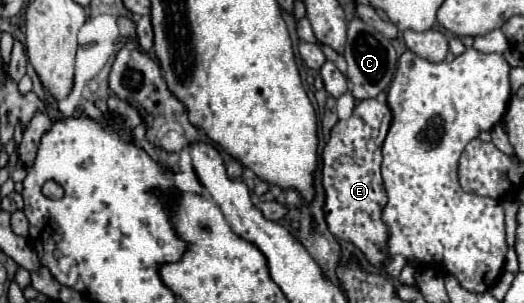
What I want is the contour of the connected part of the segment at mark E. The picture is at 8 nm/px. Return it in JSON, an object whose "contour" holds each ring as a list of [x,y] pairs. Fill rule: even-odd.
{"contour":[[[365,99],[359,101],[353,109],[353,115],[349,119],[339,121],[331,137],[321,153],[323,161],[323,189],[325,189],[325,221],[329,225],[329,231],[343,241],[351,241],[365,259],[377,267],[383,269],[389,255],[387,255],[387,243],[389,243],[389,229],[381,217],[385,205],[387,205],[387,191],[381,177],[381,147],[389,133],[393,121],[393,113],[387,103],[379,103],[377,99]]]}

